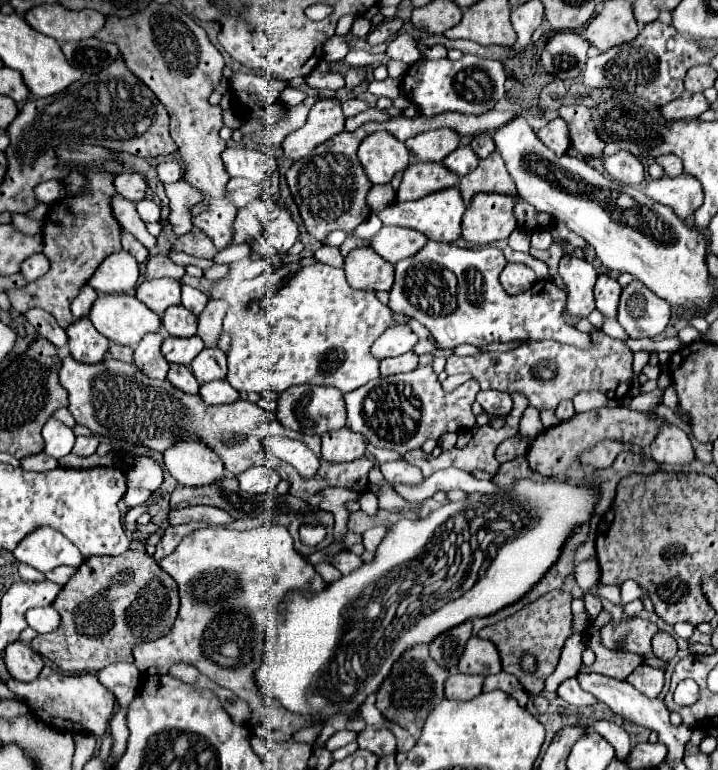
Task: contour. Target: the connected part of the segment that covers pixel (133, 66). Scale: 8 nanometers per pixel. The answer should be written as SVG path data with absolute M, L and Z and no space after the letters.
M157 1L149 3L145 11L123 21L117 17L107 17L105 29L95 35L101 41L111 41L121 49L127 67L157 95L171 115L171 137L179 147L183 159L183 179L199 189L205 197L207 209L191 219L191 223L201 229L215 245L223 251L233 239L233 219L237 207L227 199L225 185L229 175L223 167L221 153L227 143L219 137L221 107L209 105L209 95L213 87L221 81L223 57L207 39L207 33L195 23L195 19L183 7L169 3L161 5Z

